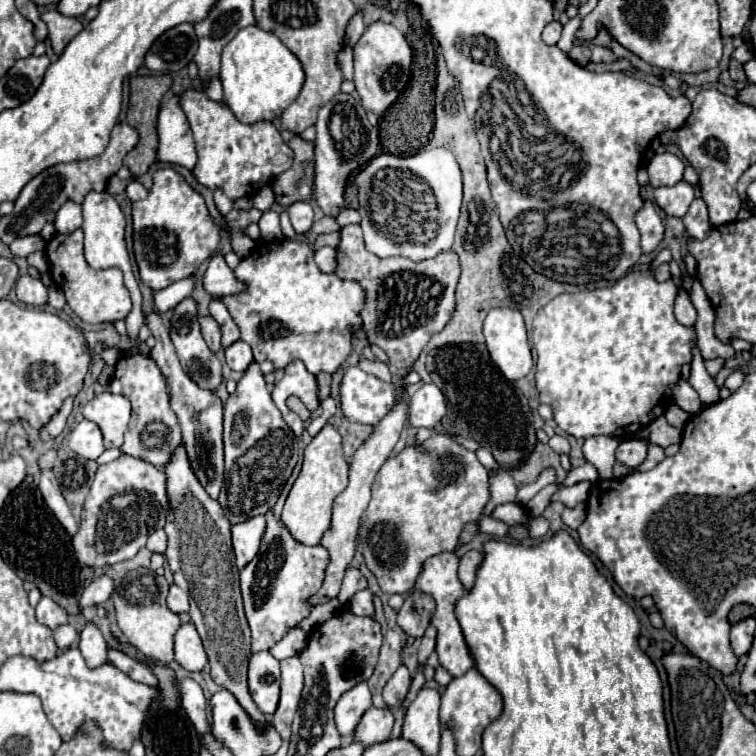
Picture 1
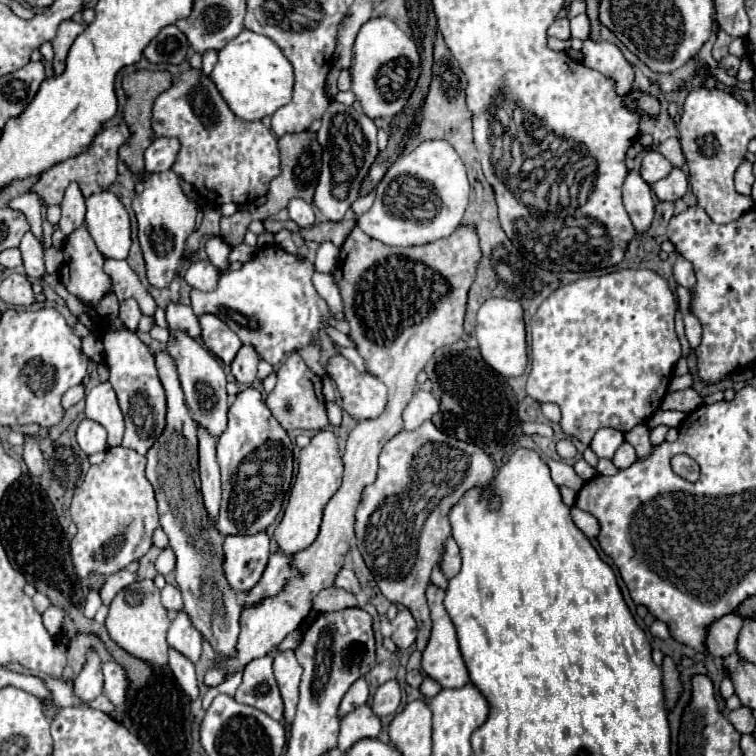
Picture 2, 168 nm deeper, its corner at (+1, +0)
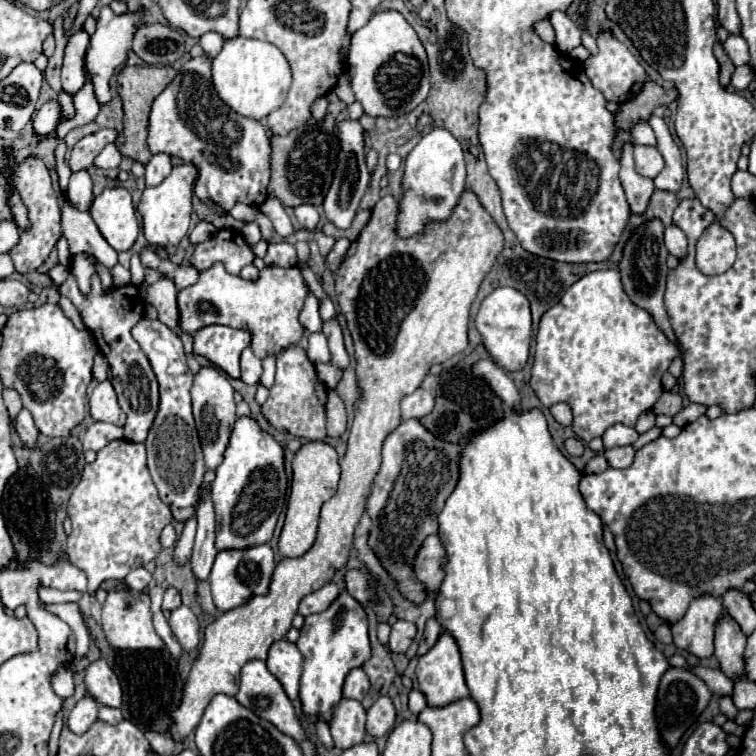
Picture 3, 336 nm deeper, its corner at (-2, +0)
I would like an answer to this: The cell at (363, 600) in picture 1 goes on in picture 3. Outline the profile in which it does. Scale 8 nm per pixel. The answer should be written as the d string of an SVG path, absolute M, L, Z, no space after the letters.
M336 583L324 585L322 589L306 595L306 597L300 601L298 613L304 615L304 617L306 617L306 615L312 615L312 613L322 613L324 609L328 609L328 607L334 603L334 599L340 595L340 591L342 591L342 589L340 589Z

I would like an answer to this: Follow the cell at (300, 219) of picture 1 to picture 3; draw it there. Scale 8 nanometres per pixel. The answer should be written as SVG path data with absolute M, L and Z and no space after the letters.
M308 203L294 207L294 215L296 215L298 223L300 223L304 229L308 229L308 231L314 231L316 225L318 225L318 219L320 219L316 207L314 207L314 205L308 205Z

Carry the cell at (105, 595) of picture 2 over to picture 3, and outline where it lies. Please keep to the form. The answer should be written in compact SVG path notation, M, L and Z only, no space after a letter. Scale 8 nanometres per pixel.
M140 567L140 569L130 571L130 573L126 575L124 583L126 583L130 589L134 589L134 591L144 591L150 579L152 579L152 575L150 575L150 573L148 573L144 567Z

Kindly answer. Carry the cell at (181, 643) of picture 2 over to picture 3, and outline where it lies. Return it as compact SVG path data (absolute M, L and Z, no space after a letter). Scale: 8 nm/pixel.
M180 605L176 611L172 611L168 619L178 643L184 647L184 651L194 651L200 645L200 627L198 619L186 605Z

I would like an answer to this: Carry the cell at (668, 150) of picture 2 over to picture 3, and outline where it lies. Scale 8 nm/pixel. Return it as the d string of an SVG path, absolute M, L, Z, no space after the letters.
M640 123L640 125L636 125L634 129L632 129L632 141L636 143L636 145L656 145L656 137L654 137L654 131L652 131L652 127L648 125L648 123Z

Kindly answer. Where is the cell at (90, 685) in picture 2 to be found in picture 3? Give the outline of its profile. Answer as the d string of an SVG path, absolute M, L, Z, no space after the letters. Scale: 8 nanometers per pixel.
M84 695L68 715L68 727L74 733L84 733L98 717L98 701L92 695Z

